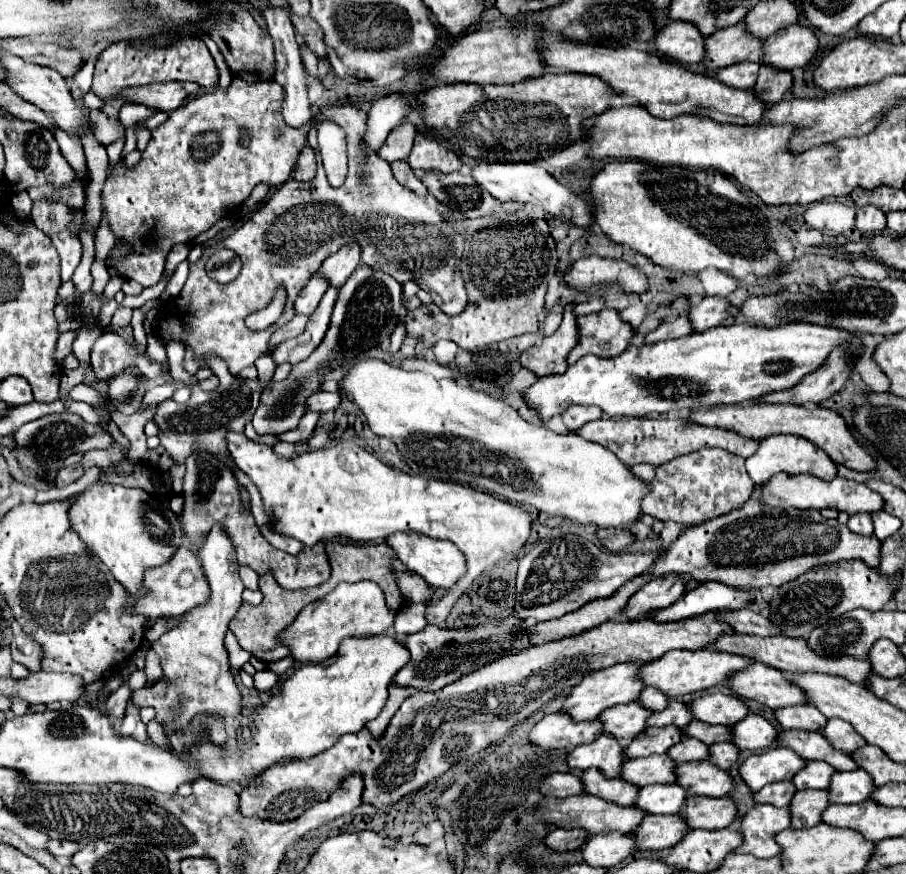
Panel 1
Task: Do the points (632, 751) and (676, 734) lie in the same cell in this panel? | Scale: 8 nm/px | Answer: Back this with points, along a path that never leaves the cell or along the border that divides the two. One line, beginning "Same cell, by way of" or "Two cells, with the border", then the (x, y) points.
Same cell, by way of (645, 742), (668, 732)

